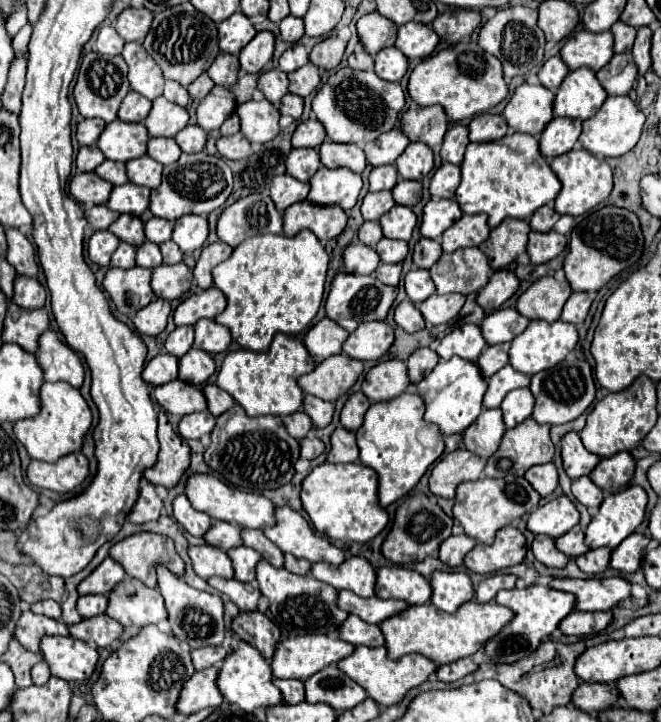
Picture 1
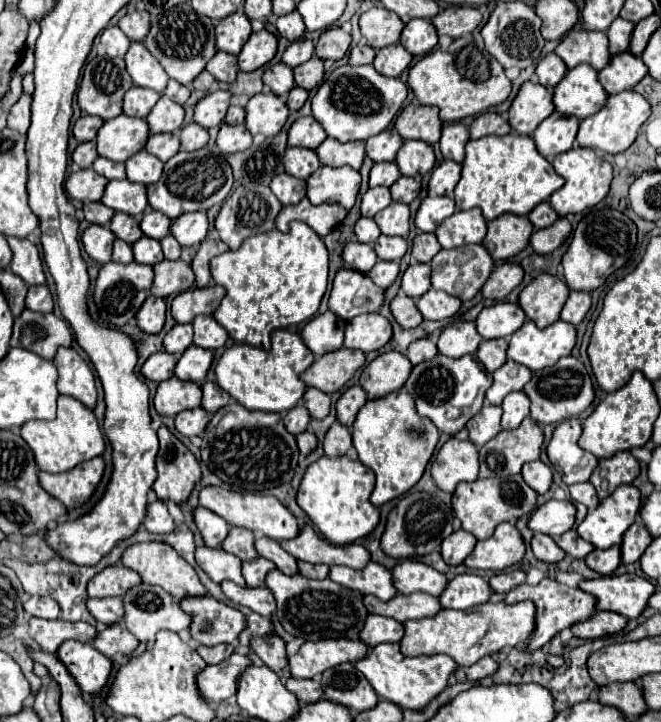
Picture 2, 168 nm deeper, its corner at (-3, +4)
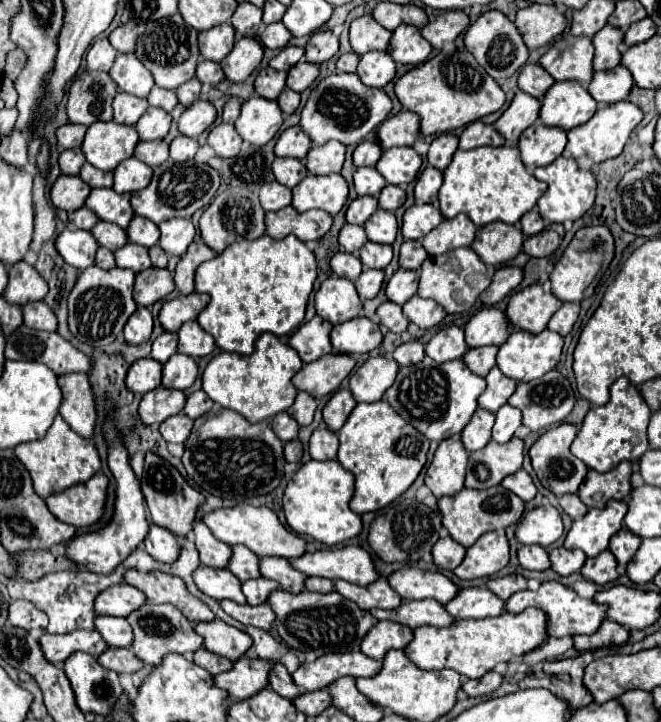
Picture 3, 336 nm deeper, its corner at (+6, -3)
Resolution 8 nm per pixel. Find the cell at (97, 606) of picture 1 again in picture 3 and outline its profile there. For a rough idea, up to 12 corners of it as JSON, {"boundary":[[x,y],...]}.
{"boundary":[[96,618],[96,630],[110,648],[132,646],[128,620]]}

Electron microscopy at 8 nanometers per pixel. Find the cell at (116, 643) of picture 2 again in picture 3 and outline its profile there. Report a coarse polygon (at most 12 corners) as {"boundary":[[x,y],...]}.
{"boundary":[[108,648],[104,668],[134,674],[144,668],[130,648]]}

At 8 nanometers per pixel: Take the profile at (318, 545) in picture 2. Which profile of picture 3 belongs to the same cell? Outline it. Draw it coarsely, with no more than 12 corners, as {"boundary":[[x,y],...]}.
{"boundary":[[360,546],[306,552],[290,564],[306,576],[368,586],[378,578]]}

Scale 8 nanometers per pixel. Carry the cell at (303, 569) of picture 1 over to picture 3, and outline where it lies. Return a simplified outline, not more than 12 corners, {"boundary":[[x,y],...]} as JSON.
{"boundary":[[308,578],[306,588],[328,594],[334,590],[332,580]]}

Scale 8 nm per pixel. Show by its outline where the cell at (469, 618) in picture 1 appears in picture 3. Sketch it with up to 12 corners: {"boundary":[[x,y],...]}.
{"boundary":[[540,608],[420,626],[408,658],[482,678],[548,640]]}

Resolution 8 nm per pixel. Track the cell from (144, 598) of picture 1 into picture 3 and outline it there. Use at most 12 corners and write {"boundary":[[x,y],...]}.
{"boundary":[[172,604],[128,616],[134,654],[148,666],[204,646]]}

